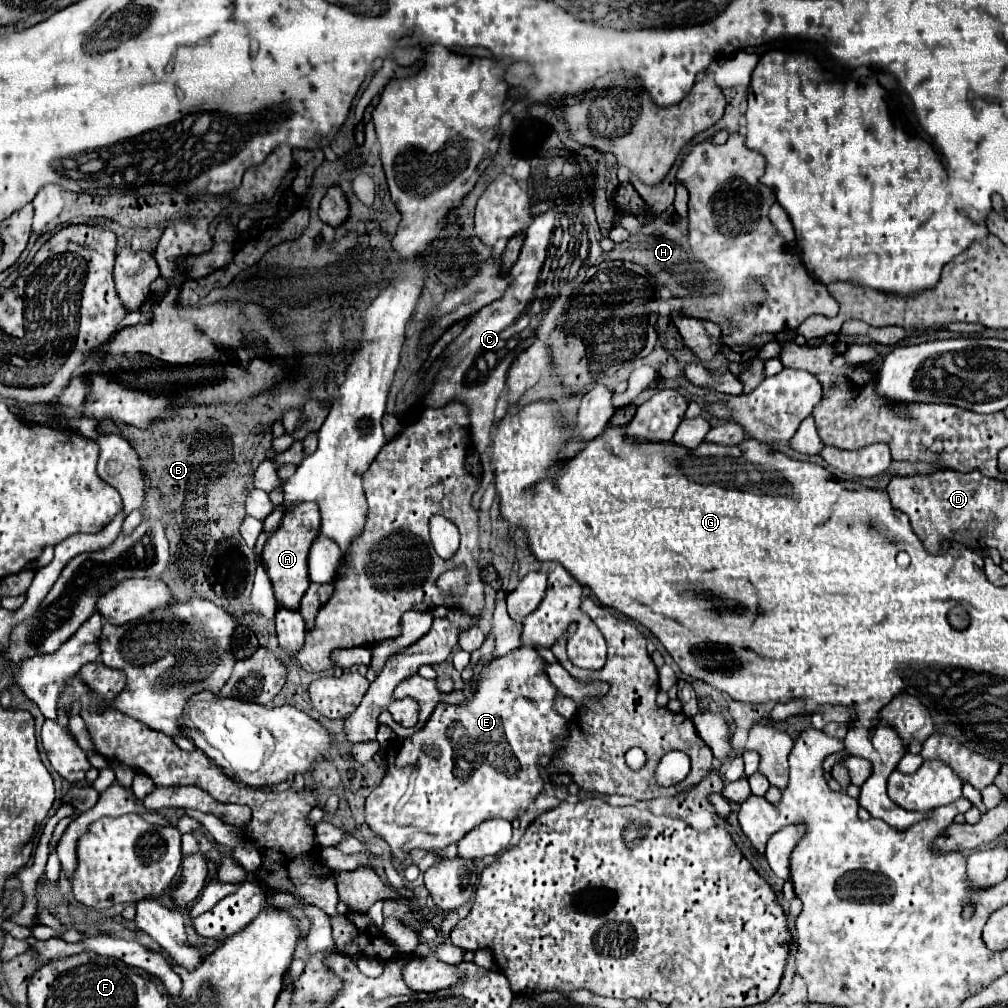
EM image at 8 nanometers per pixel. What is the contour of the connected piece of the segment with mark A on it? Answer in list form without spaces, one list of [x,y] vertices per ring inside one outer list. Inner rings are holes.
[[[302,502],[302,504],[284,512],[284,518],[282,518],[278,530],[264,546],[262,564],[266,566],[268,576],[272,580],[276,600],[278,600],[278,604],[282,604],[290,610],[296,610],[300,606],[300,600],[310,586],[308,550],[310,550],[314,538],[318,536],[318,532],[320,532],[320,510],[312,502]]]

